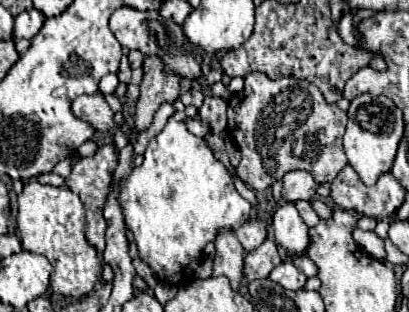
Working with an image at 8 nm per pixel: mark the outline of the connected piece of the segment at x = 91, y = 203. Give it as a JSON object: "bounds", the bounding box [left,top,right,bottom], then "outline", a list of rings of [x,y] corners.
{"bounds":[66,145,118,253],"outline":[[[102,145],[98,147],[98,151],[92,155],[92,157],[82,157],[70,171],[70,175],[66,177],[66,187],[76,193],[80,197],[80,201],[84,203],[84,209],[86,209],[86,239],[92,247],[96,247],[98,253],[102,253],[106,246],[105,231],[106,221],[102,217],[102,207],[104,207],[104,201],[106,201],[106,195],[108,195],[108,189],[110,189],[110,181],[112,181],[112,171],[116,167],[116,161],[118,161],[118,155],[114,151],[112,145]]]}

